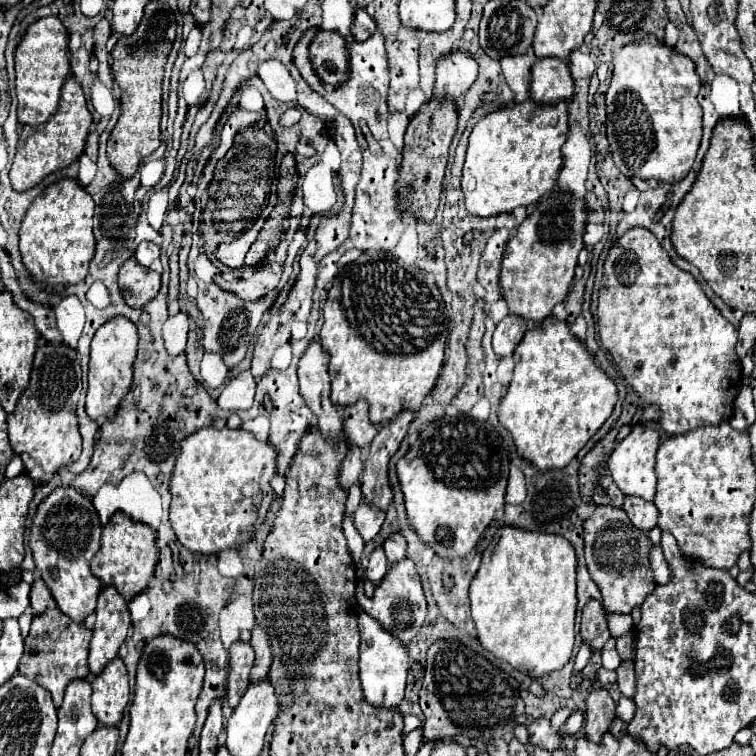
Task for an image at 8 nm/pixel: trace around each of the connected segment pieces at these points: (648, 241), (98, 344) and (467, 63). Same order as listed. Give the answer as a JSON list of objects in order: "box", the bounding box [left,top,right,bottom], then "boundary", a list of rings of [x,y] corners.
[{"box":[598,228,742,434],"boundary":[[[632,228],[628,230],[620,240],[614,242],[614,246],[610,248],[610,254],[606,258],[604,264],[604,276],[602,276],[602,288],[600,288],[600,302],[598,302],[598,330],[600,330],[600,340],[602,344],[608,348],[608,352],[612,354],[614,362],[618,364],[620,372],[624,374],[626,380],[632,382],[634,390],[646,398],[652,404],[658,404],[662,410],[662,418],[660,424],[668,434],[686,434],[698,426],[704,424],[720,424],[720,422],[728,422],[734,414],[734,398],[740,392],[742,386],[742,366],[740,360],[736,356],[736,342],[738,342],[738,330],[720,314],[720,310],[708,300],[708,296],[704,294],[704,290],[700,288],[700,284],[684,270],[680,270],[670,256],[666,254],[666,250],[656,242],[656,236],[650,230],[644,228]]]},{"box":[86,318,138,420],"boundary":[[[114,318],[106,322],[92,338],[90,352],[90,372],[88,372],[88,394],[86,412],[90,420],[112,420],[120,408],[120,402],[130,392],[132,386],[132,364],[136,358],[138,332],[128,318]]]},{"box":[436,50,478,98],"boundary":[[[452,50],[436,62],[436,98],[460,98],[476,80],[478,64],[462,50]]]}]

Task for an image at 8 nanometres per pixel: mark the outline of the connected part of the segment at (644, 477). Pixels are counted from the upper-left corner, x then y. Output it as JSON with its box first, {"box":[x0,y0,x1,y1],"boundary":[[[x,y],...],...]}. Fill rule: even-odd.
{"box":[608,424,660,500],"boundary":[[[636,424],[632,432],[620,442],[614,452],[608,458],[608,472],[616,486],[628,494],[628,496],[640,496],[644,500],[654,500],[656,494],[656,472],[654,472],[654,462],[656,462],[656,450],[658,450],[660,434],[652,426]]]}

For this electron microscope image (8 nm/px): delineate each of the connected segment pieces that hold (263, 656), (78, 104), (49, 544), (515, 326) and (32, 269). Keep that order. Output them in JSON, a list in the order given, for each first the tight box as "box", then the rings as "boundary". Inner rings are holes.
[{"box":[250,624,272,682],"boundary":[[[258,624],[252,628],[250,646],[256,652],[256,662],[252,666],[250,678],[252,678],[252,682],[256,682],[256,680],[260,680],[260,676],[268,674],[268,668],[270,668],[270,662],[272,662],[272,644],[268,642],[268,632],[262,630]]]},{"box":[10,76,92,192],"boundary":[[[68,76],[66,84],[62,88],[62,96],[60,96],[56,114],[52,114],[48,118],[48,122],[44,122],[42,126],[36,126],[36,128],[24,126],[22,128],[22,134],[20,134],[20,140],[16,146],[16,154],[12,160],[12,168],[10,168],[12,188],[16,192],[30,190],[32,186],[40,184],[48,174],[68,168],[74,160],[78,160],[80,154],[84,152],[90,124],[92,124],[92,114],[88,112],[82,86],[72,76]]]},{"box":[30,486,102,622],"boundary":[[[72,486],[56,488],[38,508],[30,534],[30,548],[36,568],[50,588],[58,608],[74,622],[84,622],[94,612],[102,582],[92,576],[90,560],[100,548],[100,520],[96,510],[92,512],[92,500],[84,498]]]},{"box":[492,314,528,356],"boundary":[[[508,314],[506,318],[502,318],[498,322],[498,326],[494,330],[494,338],[492,338],[494,352],[498,356],[510,356],[514,352],[514,346],[522,340],[526,328],[528,328],[528,322],[522,316]]]},{"box":[20,178,96,288],"boundary":[[[64,178],[44,190],[28,208],[20,228],[20,254],[32,282],[42,288],[58,284],[78,284],[88,276],[96,242],[92,234],[94,202],[90,194],[72,178]]]}]

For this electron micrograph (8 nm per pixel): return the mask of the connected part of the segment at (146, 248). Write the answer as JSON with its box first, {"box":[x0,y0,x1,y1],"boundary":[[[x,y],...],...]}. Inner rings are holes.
{"box":[134,242,160,266],"boundary":[[[142,242],[134,254],[136,262],[140,262],[142,266],[150,266],[158,256],[160,256],[160,246],[156,246],[152,242]]]}

